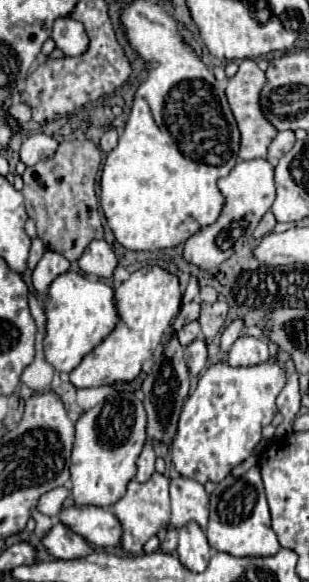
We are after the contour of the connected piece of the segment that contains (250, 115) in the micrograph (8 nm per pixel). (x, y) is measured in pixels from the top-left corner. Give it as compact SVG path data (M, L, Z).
M250 58L242 60L238 64L238 72L228 80L226 86L226 98L230 104L230 110L236 118L238 130L240 130L240 160L252 160L252 158L268 158L268 146L278 134L278 130L266 120L266 116L260 110L260 90L266 84L264 72L258 68L258 64Z

